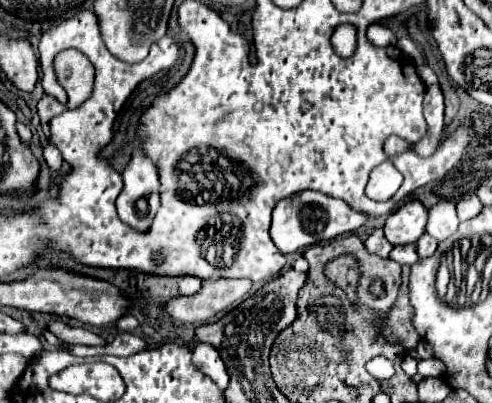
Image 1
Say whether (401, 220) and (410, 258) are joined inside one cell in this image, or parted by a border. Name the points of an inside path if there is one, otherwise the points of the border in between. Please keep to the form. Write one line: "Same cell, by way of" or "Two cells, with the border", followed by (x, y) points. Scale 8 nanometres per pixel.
Two cells, with the border (394, 247), (409, 244), (416, 245)

